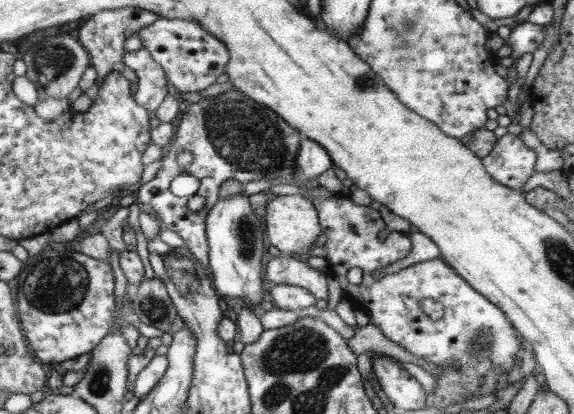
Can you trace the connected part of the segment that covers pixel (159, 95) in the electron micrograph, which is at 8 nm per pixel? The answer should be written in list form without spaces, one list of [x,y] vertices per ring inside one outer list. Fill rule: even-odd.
[[[145,49],[123,55],[123,64],[136,75],[138,85],[135,87],[136,101],[145,109],[155,111],[171,92],[164,70],[156,63]]]

